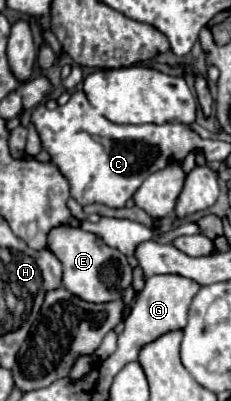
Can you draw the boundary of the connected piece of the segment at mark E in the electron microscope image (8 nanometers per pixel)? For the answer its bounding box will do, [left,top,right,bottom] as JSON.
[49,226,133,304]

